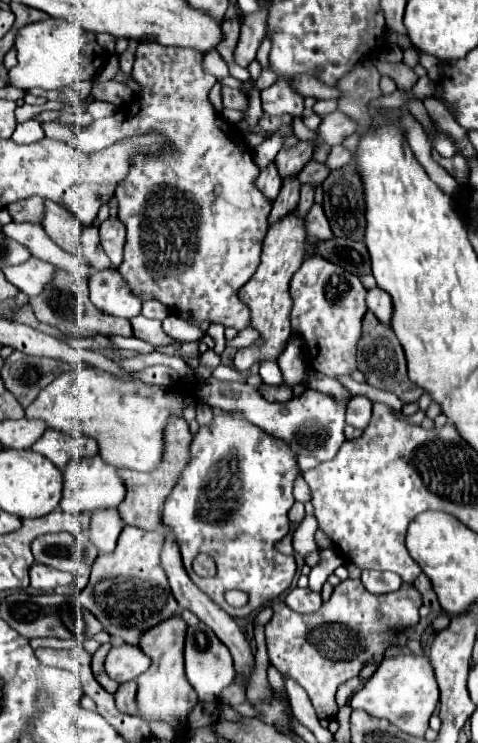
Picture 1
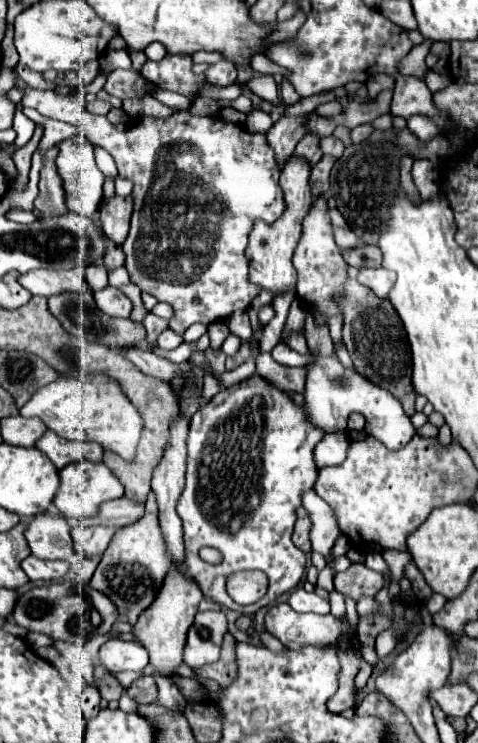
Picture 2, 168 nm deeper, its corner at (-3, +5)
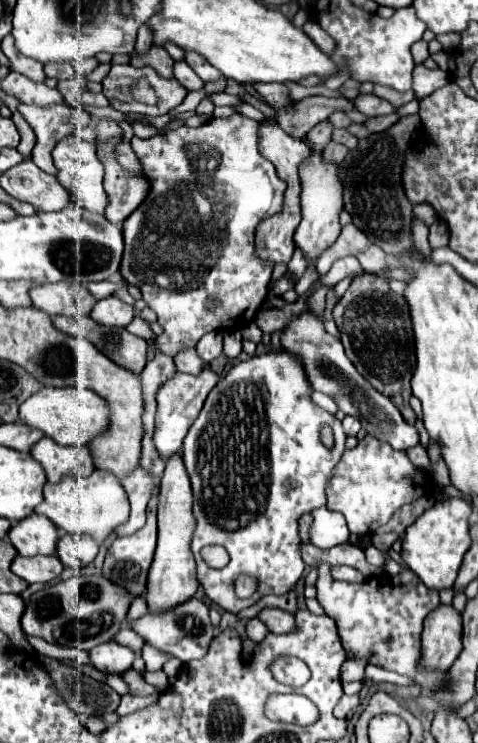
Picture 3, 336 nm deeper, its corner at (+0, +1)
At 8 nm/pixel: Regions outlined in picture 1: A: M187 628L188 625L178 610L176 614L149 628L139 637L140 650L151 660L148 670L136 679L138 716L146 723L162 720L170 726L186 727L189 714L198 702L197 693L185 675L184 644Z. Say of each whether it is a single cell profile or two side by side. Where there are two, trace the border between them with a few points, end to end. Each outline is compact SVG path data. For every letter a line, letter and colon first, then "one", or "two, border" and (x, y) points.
A: one

